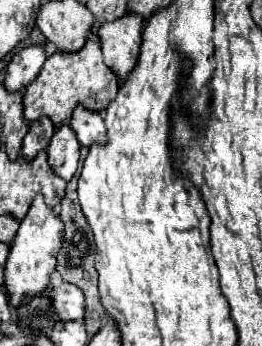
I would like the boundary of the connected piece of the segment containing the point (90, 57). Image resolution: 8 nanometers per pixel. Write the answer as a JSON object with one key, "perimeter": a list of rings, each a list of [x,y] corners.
{"perimeter":[[[89,39],[85,47],[79,51],[75,53],[57,51],[45,61],[37,79],[29,83],[23,95],[23,103],[25,103],[23,115],[27,121],[35,121],[47,115],[55,123],[55,127],[59,127],[71,117],[77,103],[83,103],[87,109],[93,111],[103,111],[109,105],[109,101],[115,97],[117,89],[119,89],[119,77],[113,71],[109,71],[107,65],[103,63],[103,53],[99,43]]]}

